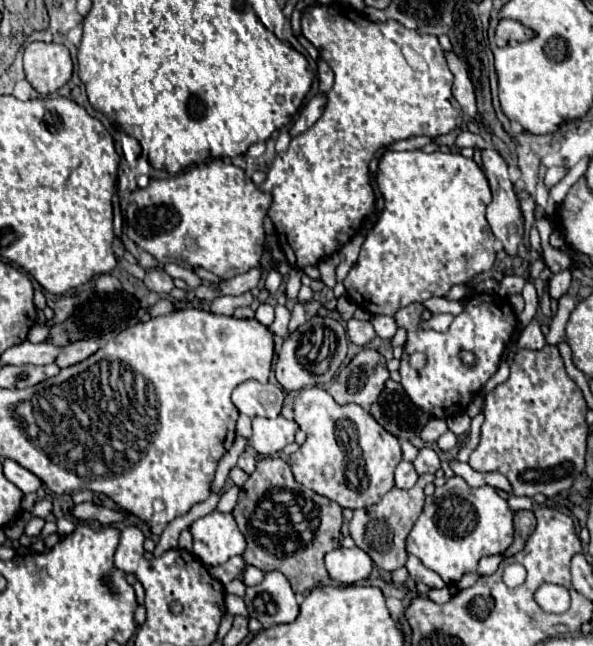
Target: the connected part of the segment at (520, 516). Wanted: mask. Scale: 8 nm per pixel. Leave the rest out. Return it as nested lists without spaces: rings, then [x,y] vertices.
[[[519,510],[513,516],[513,526],[515,526],[515,540],[511,544],[511,548],[507,548],[505,556],[513,556],[519,550],[523,550],[529,534],[535,530],[535,516],[531,510]]]

